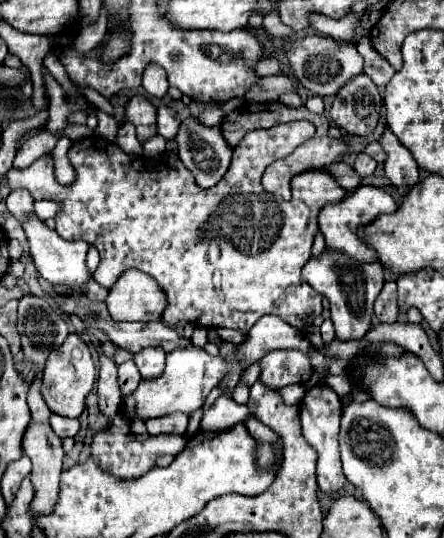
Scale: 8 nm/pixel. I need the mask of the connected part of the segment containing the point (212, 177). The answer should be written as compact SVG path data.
M200 125L200 143L178 143L180 161L192 171L202 189L216 185L228 171L232 147L220 135L220 127Z

